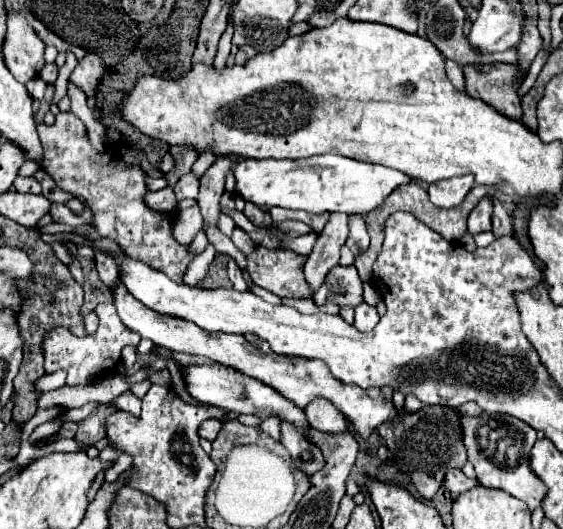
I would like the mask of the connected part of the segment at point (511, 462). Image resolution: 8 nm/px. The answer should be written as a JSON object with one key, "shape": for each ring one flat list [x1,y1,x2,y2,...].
{"shape":[[481,414,479,418,463,418,463,442,467,448,469,462,475,466,479,484,487,488,499,488,525,502,531,510,543,506,543,498,547,494,547,486,533,474,529,466,529,454,537,440,537,434,531,426,521,422,519,418,507,414]]}

